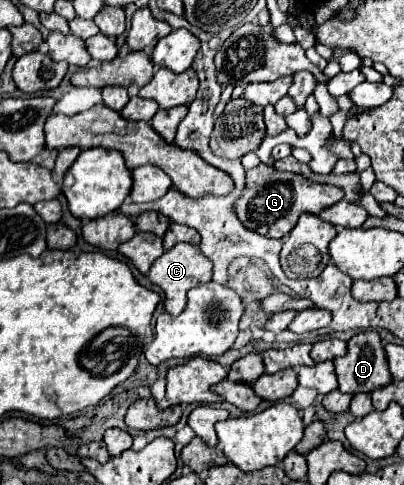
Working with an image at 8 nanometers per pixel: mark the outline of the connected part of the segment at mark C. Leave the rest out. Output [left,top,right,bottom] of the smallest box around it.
[148,242,212,316]

